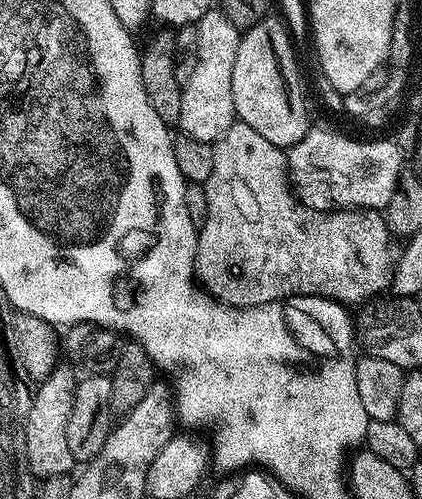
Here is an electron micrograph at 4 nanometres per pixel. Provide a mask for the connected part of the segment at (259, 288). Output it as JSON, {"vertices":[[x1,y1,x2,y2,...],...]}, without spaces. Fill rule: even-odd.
{"vertices":[[238,121,213,144,213,173,209,173,205,190,207,192,207,216,205,225,198,228,199,244,195,250,195,272,204,290,210,292,214,299,220,303,227,303,230,307,252,307,253,305,265,305,278,299,290,299,293,295,316,295,322,299,331,299,335,303,344,305,362,304,376,297,382,296,383,291,392,286,395,278,396,260,391,259,391,239,393,232,387,225,387,220,375,209,339,209,330,215,327,211,314,211,311,207,299,203,297,196,291,192,289,176,289,155,284,148,273,145,273,141,265,141,261,133,249,129,249,125]]}

